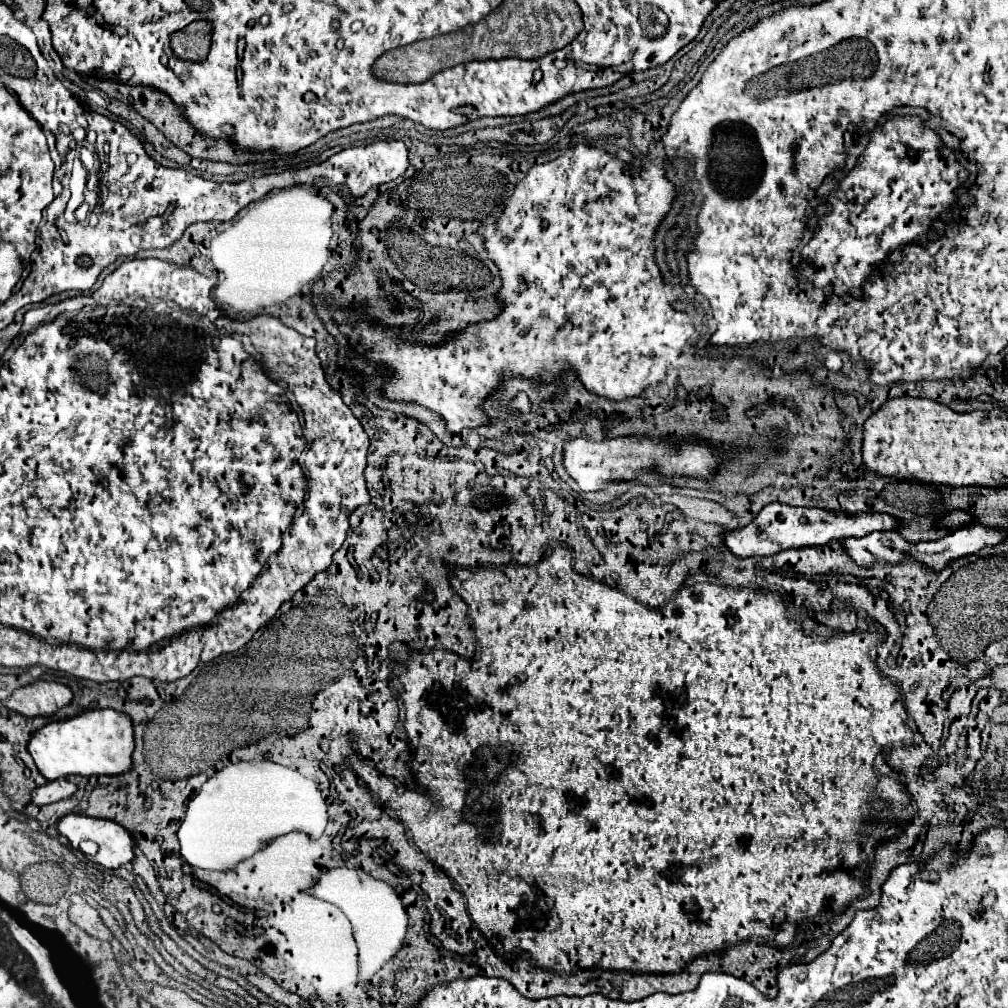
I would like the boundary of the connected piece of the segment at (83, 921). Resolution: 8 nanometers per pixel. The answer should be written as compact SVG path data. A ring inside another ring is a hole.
M72 895L72 905L70 905L70 911L68 911L70 919L82 927L84 931L88 931L90 935L98 937L98 939L108 939L108 941L116 941L116 937L112 935L112 931L104 925L102 917L98 915L98 911L94 907L90 907L86 903L84 897L80 895Z

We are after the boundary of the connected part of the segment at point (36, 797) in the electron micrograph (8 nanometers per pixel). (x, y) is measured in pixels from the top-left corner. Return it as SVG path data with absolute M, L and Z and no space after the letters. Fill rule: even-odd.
M56 779L56 781L50 781L42 787L36 787L32 791L32 803L34 805L48 805L48 803L56 803L60 799L68 799L72 797L74 793L78 791L78 787L66 779Z

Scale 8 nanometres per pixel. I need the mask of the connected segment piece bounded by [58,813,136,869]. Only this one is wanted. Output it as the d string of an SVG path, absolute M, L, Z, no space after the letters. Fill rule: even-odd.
M70 813L60 819L58 831L74 849L80 849L82 841L94 841L98 845L98 853L92 857L92 861L104 869L120 869L122 865L132 863L136 857L136 839L114 821Z

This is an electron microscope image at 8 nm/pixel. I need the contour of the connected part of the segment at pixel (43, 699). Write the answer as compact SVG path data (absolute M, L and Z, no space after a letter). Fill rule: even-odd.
M38 681L14 691L6 701L6 707L26 717L50 717L58 709L70 705L72 697L70 687L62 683Z

